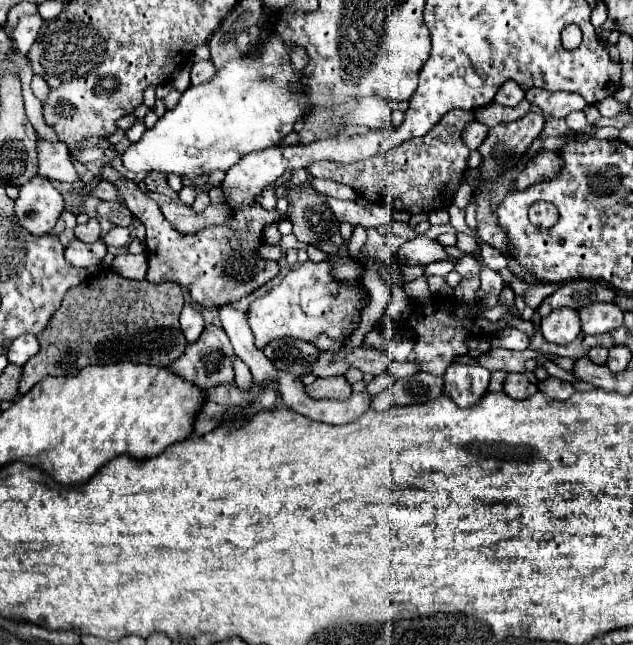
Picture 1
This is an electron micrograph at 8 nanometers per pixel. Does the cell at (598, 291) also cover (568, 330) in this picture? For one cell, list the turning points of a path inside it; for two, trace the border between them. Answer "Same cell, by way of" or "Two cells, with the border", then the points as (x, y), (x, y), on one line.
Two cells, with the border (542, 317), (549, 316), (551, 314), (551, 311), (563, 307), (568, 307), (578, 311)

